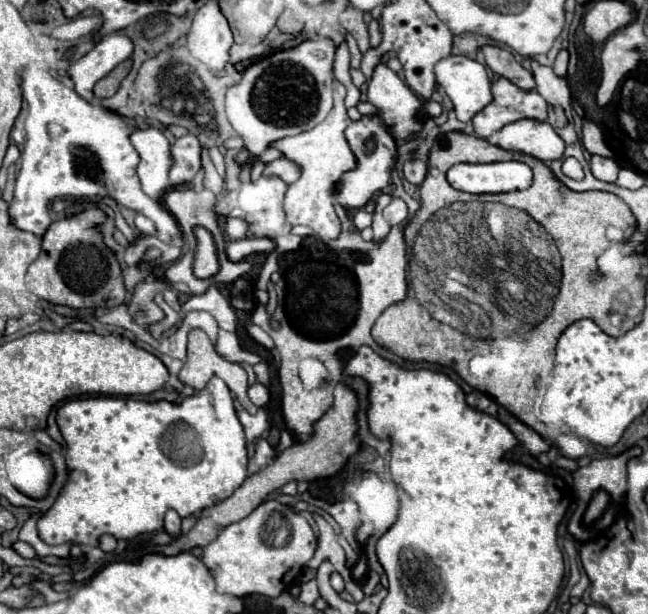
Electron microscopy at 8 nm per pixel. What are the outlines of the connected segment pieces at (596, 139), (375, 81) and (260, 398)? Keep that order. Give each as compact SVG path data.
M583 121L583 145L591 155L601 155L601 157L615 157L613 151L607 147L603 133L599 127L591 121Z
M377 63L375 71L373 71L373 77L369 79L367 97L369 97L369 103L373 103L373 105L379 109L379 113L381 113L381 117L383 117L387 129L389 129L397 139L405 139L405 137L409 137L413 131L419 131L419 129L421 129L423 121L417 119L417 113L425 113L425 117L429 117L429 115L431 115L431 117L441 115L441 105L439 105L439 103L427 101L427 103L423 105L423 103L417 99L417 95L415 95L387 65L383 65L383 63Z
M253 383L253 385L249 385L247 395L249 395L249 399L251 399L257 407L267 405L267 401L269 401L269 391L267 391L267 387L265 387L263 383Z

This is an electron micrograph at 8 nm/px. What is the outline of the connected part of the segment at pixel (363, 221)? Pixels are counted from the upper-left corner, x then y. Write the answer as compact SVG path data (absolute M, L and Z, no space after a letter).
M359 211L359 213L353 213L353 229L355 231L361 231L365 227L371 225L371 213L365 213L365 211Z

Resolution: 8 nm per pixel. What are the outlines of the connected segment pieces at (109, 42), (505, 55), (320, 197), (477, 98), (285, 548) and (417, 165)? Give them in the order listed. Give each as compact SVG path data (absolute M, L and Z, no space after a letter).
M111 33L97 41L83 57L73 59L71 67L67 69L67 75L75 83L75 91L87 99L95 101L93 97L93 85L105 77L115 65L129 59L133 51L133 43L125 35Z
M483 45L481 47L483 55L485 55L485 63L487 67L501 75L501 77L507 77L509 81L513 81L515 85L519 85L521 89L533 89L535 87L535 79L533 79L533 73L527 71L515 57L511 51L505 51L501 47L495 47L495 45Z
M333 81L333 99L333 109L329 111L323 123L319 123L311 131L299 133L295 137L283 137L283 141L271 143L271 147L281 151L285 159L289 159L301 169L301 177L291 183L285 193L287 223L311 227L314 236L321 241L329 241L341 233L341 223L337 217L333 217L333 185L339 183L343 173L353 171L357 167L357 159L343 135L351 119L343 105L345 87L339 81Z
M449 55L435 65L439 87L453 101L457 119L467 123L491 103L491 81L485 65L465 55Z
M279 501L261 503L249 517L225 527L219 537L203 549L203 563L217 581L217 591L243 597L251 593L277 597L291 579L299 575L317 549L317 537L305 517L289 511Z
M409 159L403 167L403 177L413 185L419 185L425 179L425 173L427 173L427 167L419 159Z

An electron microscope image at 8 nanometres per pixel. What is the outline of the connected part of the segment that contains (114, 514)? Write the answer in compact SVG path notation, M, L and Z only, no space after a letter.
M213 377L203 391L193 393L183 403L151 403L133 397L71 399L57 409L57 425L67 443L65 463L69 479L51 509L39 519L39 537L47 545L63 545L69 541L97 547L103 535L135 539L143 533L161 531L167 509L175 509L181 517L201 513L233 495L247 477L243 427L237 419L231 391L219 377Z

